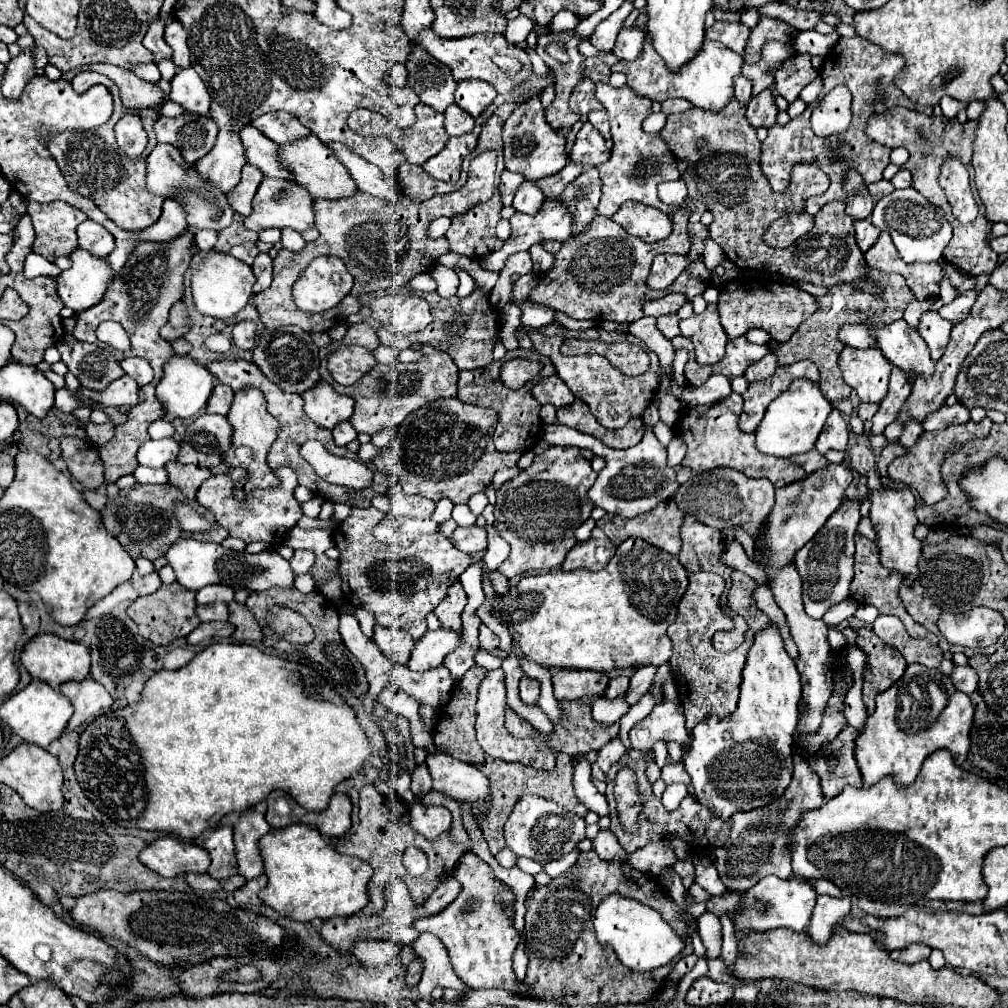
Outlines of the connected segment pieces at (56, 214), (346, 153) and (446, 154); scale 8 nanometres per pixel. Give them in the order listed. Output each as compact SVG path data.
M54 201L54 203L26 203L26 213L32 219L36 239L32 243L32 251L46 257L48 261L54 261L56 257L70 255L78 247L78 237L76 237L76 227L86 221L86 215L74 207L70 207L64 201Z
M332 141L328 145L334 151L334 155L338 157L338 161L350 171L356 187L362 193L374 195L374 197L378 197L386 203L392 203L392 205L398 201L400 191L398 191L398 185L394 179L388 179L372 163L366 163L366 159L362 159L358 153L354 153L348 145L344 145L340 141Z
M474 133L450 137L446 147L440 151L440 155L434 155L432 159L428 159L422 165L424 171L442 181L458 181L460 165L464 161L464 157L474 151L476 141L478 141L478 137Z

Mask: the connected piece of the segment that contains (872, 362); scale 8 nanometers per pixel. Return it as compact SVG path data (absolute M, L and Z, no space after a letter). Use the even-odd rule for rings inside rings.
M848 345L840 353L838 365L844 381L856 389L860 401L880 403L888 391L892 363L882 355L882 351L878 351L878 347L856 349Z

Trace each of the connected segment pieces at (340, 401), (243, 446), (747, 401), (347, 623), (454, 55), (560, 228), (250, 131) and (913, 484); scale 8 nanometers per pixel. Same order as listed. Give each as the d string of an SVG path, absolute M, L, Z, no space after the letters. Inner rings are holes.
M320 381L304 395L306 415L324 429L334 429L338 423L348 421L354 411L354 399L336 393L326 381Z
M236 391L234 393L234 401L230 407L230 413L226 415L230 425L234 427L234 437L232 437L232 451L226 453L226 461L230 467L244 467L250 475L250 481L256 487L274 487L278 485L278 479L274 477L274 473L270 471L268 463L266 463L266 455L270 451L270 445L276 439L278 433L278 421L274 421L268 411L266 411L266 399L264 395L258 395L262 391L252 391L252 393L242 393Z
M798 361L794 365L780 365L772 377L750 383L746 393L742 395L744 409L742 409L738 427L742 431L756 431L770 401L776 399L782 391L786 391L790 387L790 383L794 379L800 379L800 377L806 377L814 385L820 385L820 373L814 367L814 363L810 363L810 361Z
M340 613L340 635L342 635L344 645L350 649L350 653L364 667L366 679L370 685L368 695L376 699L382 693L382 689L388 685L394 663L378 649L378 645L372 639L368 639L360 631L360 625L352 615Z
M428 27L428 29L424 29L424 31L418 33L418 41L416 43L418 43L418 47L426 49L436 61L440 61L446 67L450 67L450 71L452 71L452 75L454 75L456 81L462 81L462 79L482 79L482 81L488 81L490 85L494 85L498 93L504 93L504 91L512 89L512 85L524 81L531 73L531 62L526 51L508 43L502 34L482 33L460 37L460 39L446 39L446 37L436 35ZM494 55L515 56L522 62L523 67L514 75L514 79L507 77L498 65L494 65L494 61L492 61Z
M548 197L546 203L542 205L542 209L536 215L526 215L526 213L514 213L514 217L510 219L512 223L512 235L510 239L504 243L504 247L496 253L488 253L480 259L482 269L486 271L500 271L504 267L504 263L508 261L510 255L518 253L518 251L528 251L530 245L538 243L538 241L546 241L546 239L556 239L556 241L566 241L572 235L572 215L568 211L568 207L564 205L564 201L560 197Z
M244 125L240 131L240 139L246 151L246 159L250 165L258 167L266 177L280 177L280 179L292 179L290 173L278 163L278 145L274 145L270 139L266 139L260 131L256 131L250 125Z
M986 417L980 423L968 421L964 425L952 425L948 429L942 429L942 431L924 431L912 447L906 447L906 455L896 457L888 465L888 473L890 473L890 477L894 481L902 481L910 489L918 491L920 497L922 497L922 501L928 503L928 505L932 505L932 503L936 503L938 499L942 499L946 495L944 493L942 475L940 475L940 463L942 463L942 459L946 459L946 455L950 455L950 451L954 447L958 447L958 443L966 443L966 439L976 439L978 435L988 435L990 427L992 427L992 421Z

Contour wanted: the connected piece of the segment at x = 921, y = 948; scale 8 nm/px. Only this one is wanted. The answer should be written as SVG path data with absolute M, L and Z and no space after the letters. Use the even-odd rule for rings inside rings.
M914 943L914 945L906 947L906 949L890 951L890 957L892 957L892 959L896 959L896 961L900 961L900 963L908 963L908 965L926 961L928 955L930 955L930 947L926 947L926 945L918 945L918 943Z

